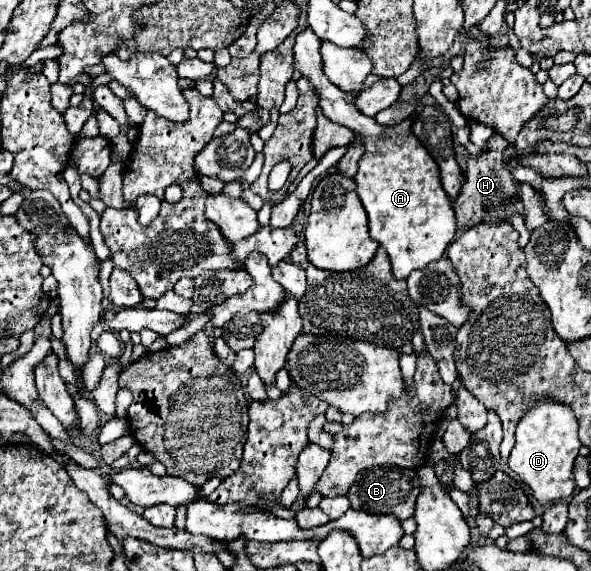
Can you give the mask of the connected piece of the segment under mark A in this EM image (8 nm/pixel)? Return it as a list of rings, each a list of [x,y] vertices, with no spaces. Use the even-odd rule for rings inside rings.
[[[310,28],[302,30],[296,36],[296,42],[294,42],[294,70],[300,72],[302,78],[306,78],[310,84],[314,84],[314,90],[318,92],[318,98],[320,98],[322,114],[328,120],[340,122],[340,124],[348,126],[350,130],[362,134],[362,138],[364,138],[366,152],[362,154],[360,168],[358,168],[358,172],[354,176],[354,180],[358,184],[356,192],[358,192],[358,196],[360,196],[360,200],[364,204],[364,210],[368,214],[370,236],[376,242],[380,242],[380,246],[384,246],[384,250],[390,256],[394,278],[398,278],[398,280],[408,278],[412,270],[422,270],[432,260],[442,258],[448,244],[454,240],[456,218],[454,218],[452,202],[450,202],[450,198],[446,196],[446,192],[442,188],[438,164],[432,160],[428,150],[420,144],[420,140],[410,130],[412,118],[402,120],[400,124],[394,124],[394,126],[382,126],[374,118],[368,118],[362,112],[358,112],[358,108],[354,106],[354,96],[350,96],[348,92],[342,92],[334,84],[330,84],[330,80],[326,80],[326,76],[322,72],[322,60],[320,60],[320,40],[318,40],[318,36],[314,36],[314,32]]]

